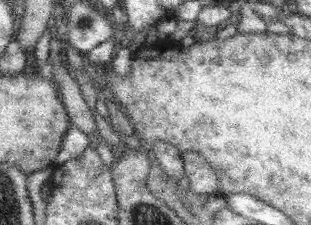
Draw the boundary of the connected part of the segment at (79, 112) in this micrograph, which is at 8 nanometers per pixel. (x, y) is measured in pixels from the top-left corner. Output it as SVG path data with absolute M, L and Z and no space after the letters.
M50 39L49 42L49 61L51 61L51 79L57 85L61 100L64 103L65 112L68 113L71 126L78 128L85 134L92 134L98 137L93 120L93 115L89 110L85 100L81 96L79 86L73 78L71 71L61 65L59 56L60 42Z

